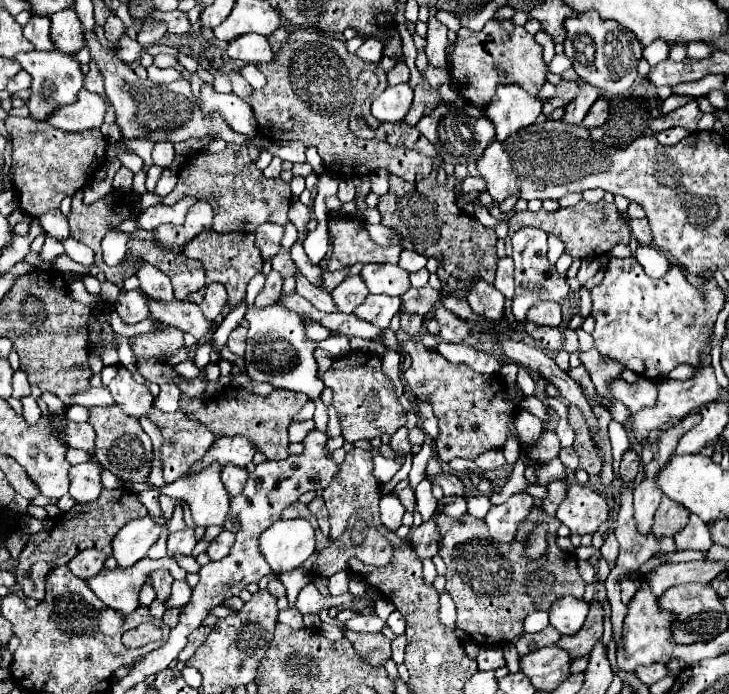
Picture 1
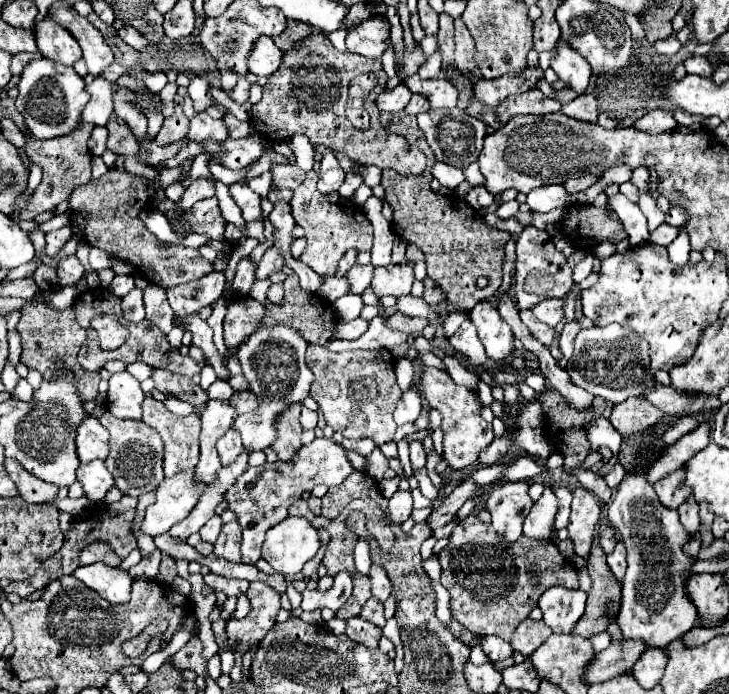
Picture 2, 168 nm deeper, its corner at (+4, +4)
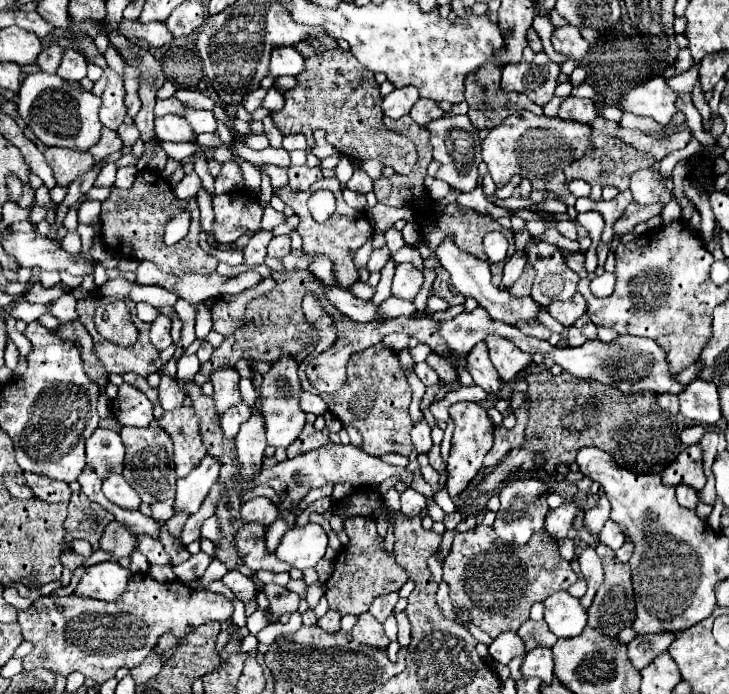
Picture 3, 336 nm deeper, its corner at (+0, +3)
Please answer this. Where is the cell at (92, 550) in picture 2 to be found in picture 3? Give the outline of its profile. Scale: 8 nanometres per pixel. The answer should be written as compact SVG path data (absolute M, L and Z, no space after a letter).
M114 520L104 530L104 536L100 538L100 548L114 554L116 558L130 556L136 550L136 538L138 536L134 532L130 532L124 524Z

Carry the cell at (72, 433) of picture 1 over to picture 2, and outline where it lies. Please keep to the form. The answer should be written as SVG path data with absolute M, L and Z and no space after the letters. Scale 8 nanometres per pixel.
M86 417L76 431L76 451L82 463L108 457L108 431L96 417Z

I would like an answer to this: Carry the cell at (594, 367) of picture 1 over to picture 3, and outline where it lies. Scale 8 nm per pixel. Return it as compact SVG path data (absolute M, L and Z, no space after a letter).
M620 336L614 342L596 342L592 344L590 340L584 342L580 348L572 348L576 354L574 366L572 366L572 352L568 348L554 348L550 354L542 354L544 358L552 358L556 364L560 364L566 372L578 376L578 378L594 378L600 380L602 384L608 386L618 386L622 392L640 392L640 390L652 390L656 394L680 394L686 384L680 384L676 376L670 372L668 360L664 350L648 338L638 338L638 336Z

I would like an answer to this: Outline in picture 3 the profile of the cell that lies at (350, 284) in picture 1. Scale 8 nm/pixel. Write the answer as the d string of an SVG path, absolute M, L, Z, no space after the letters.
M386 246L380 248L380 250L374 250L370 260L368 260L368 270L370 272L378 272L378 270L382 270L386 266L388 260L390 260L390 250Z

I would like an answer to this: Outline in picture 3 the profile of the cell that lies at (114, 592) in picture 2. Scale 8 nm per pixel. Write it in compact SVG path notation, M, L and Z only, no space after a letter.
M100 562L86 568L72 594L96 600L116 600L124 592L130 576L132 572L118 562Z

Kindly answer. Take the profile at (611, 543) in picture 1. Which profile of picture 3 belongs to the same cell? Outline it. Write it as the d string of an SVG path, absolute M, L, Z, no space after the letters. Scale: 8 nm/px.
M608 520L606 524L604 524L604 532L600 532L600 538L598 538L602 544L606 544L606 546L610 546L612 550L618 550L622 544L624 544L624 540L626 540L626 536L624 536L624 532L620 530L620 526L614 522L614 520Z

